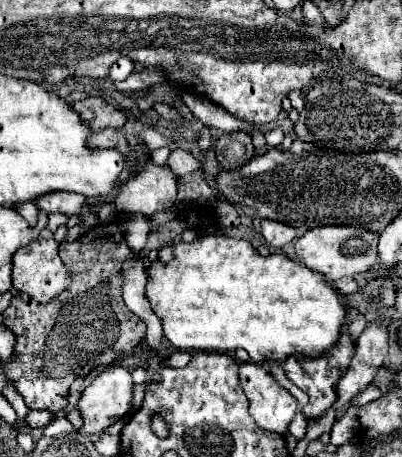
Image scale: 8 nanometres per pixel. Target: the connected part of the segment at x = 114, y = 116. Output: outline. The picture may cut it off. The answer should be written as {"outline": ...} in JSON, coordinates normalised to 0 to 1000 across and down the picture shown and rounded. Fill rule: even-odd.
{"outline":[[[221,212],[206,221],[177,225],[177,234],[231,291],[246,291],[266,278],[301,282],[301,274],[311,269],[311,252],[246,212]]]}

